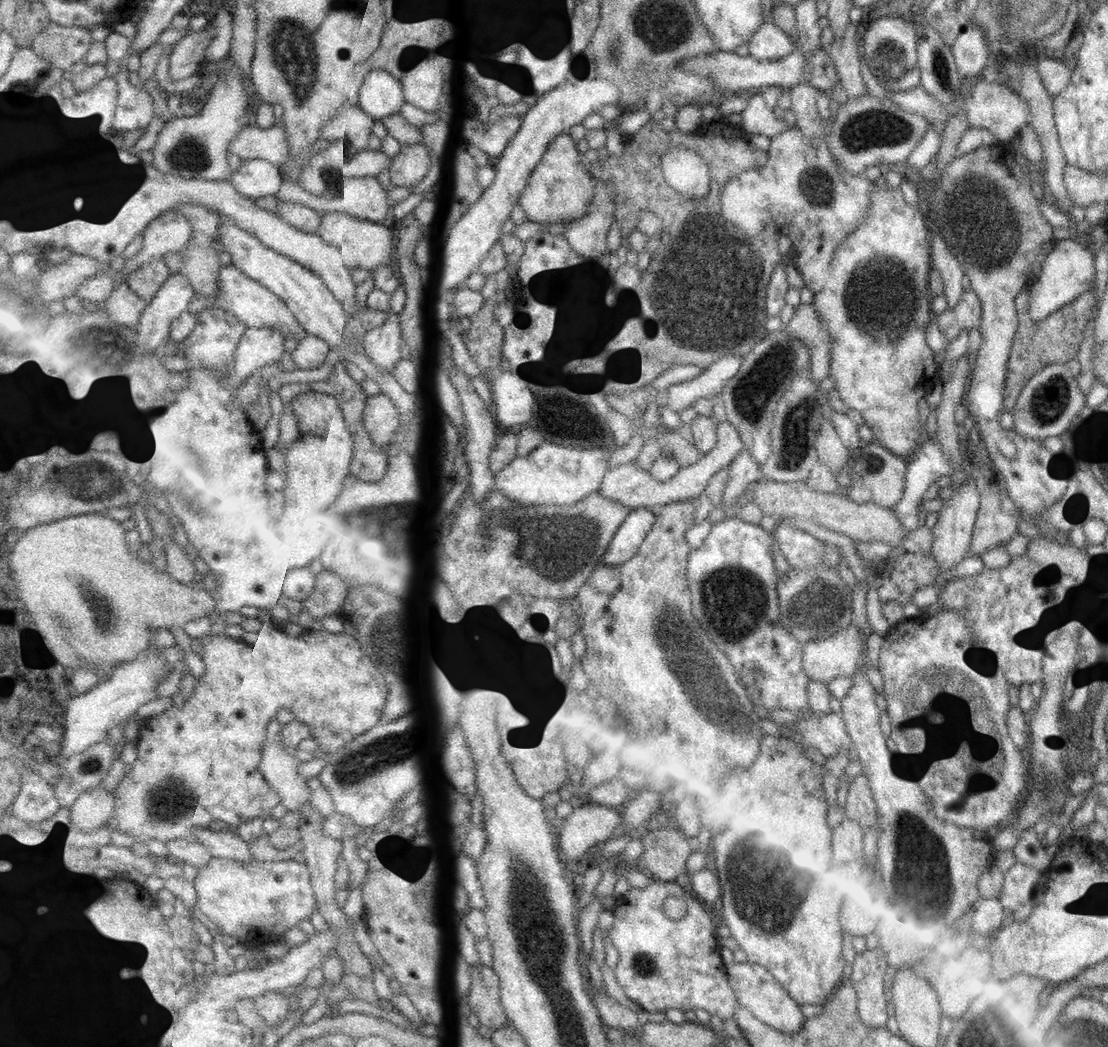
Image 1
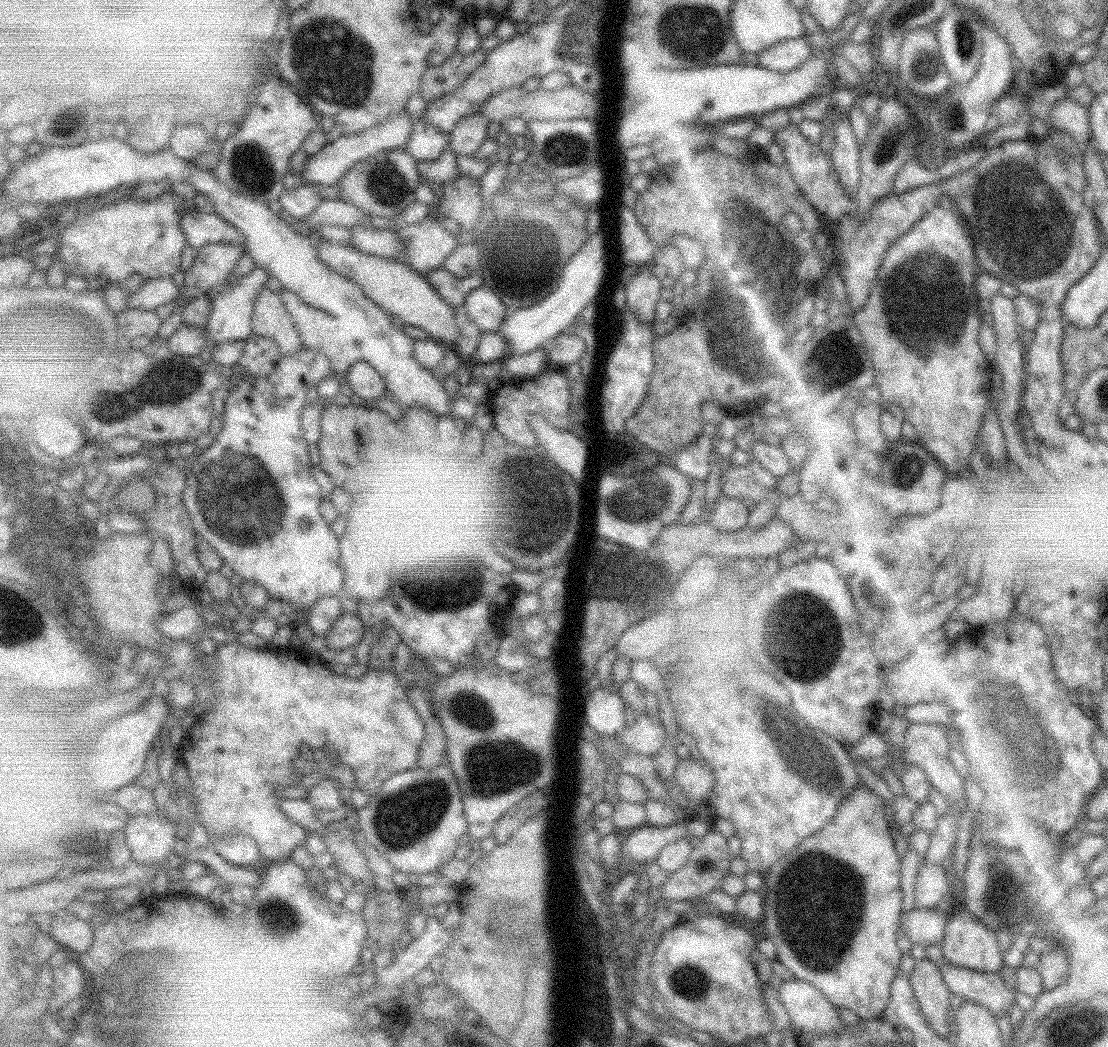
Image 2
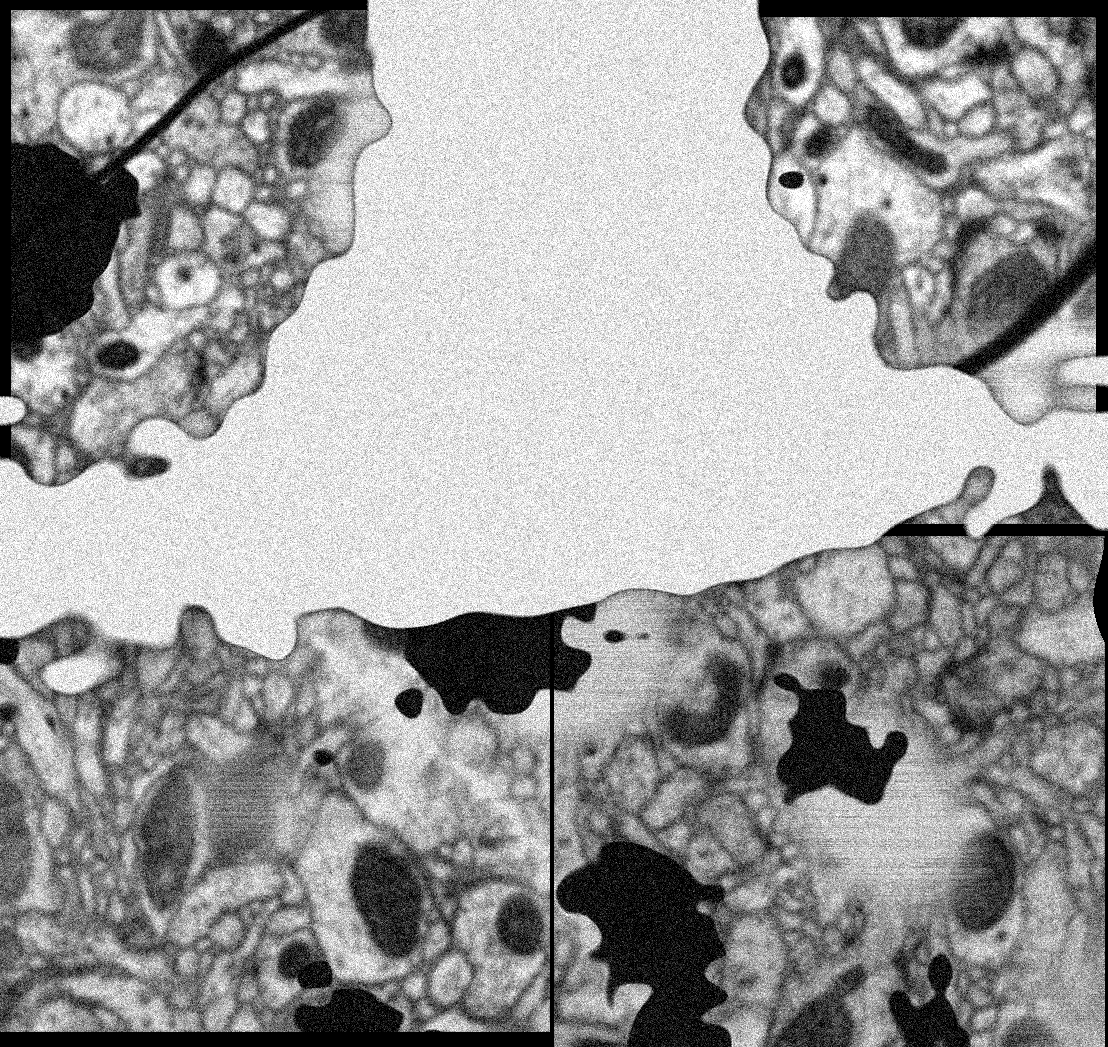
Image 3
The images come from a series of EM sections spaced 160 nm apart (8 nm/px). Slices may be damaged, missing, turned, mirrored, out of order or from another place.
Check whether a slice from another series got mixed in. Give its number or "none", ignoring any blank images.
none

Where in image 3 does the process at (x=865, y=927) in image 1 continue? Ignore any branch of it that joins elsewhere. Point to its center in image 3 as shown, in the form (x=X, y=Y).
(x=224, y=889)

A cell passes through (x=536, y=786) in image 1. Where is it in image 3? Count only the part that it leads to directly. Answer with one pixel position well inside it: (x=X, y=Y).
(x=632, y=772)

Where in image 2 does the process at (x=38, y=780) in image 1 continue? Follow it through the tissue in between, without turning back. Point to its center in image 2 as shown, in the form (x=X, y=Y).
(x=104, y=817)

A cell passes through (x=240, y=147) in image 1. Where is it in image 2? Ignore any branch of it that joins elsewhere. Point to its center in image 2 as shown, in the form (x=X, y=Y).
(x=333, y=163)

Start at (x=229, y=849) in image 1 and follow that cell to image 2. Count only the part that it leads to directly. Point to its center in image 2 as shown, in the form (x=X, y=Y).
(x=231, y=874)

